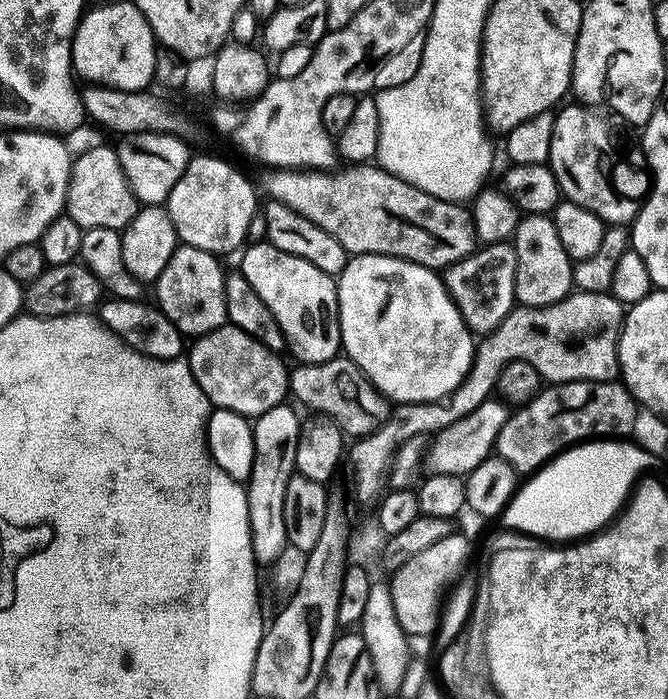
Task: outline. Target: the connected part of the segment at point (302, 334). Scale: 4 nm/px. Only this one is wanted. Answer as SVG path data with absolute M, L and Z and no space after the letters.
M267 242L248 244L243 252L238 270L246 282L250 282L258 298L266 302L270 314L274 314L287 347L290 352L292 348L293 354L297 356L295 359L305 364L321 364L337 359L342 348L337 281L318 270L318 266L306 262L306 258L286 254L286 250L278 250Z

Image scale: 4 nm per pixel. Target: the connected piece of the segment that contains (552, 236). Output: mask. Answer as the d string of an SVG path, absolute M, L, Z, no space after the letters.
M528 214L516 225L516 304L525 308L546 308L562 302L574 291L572 269L574 261L562 250L562 241L548 214Z

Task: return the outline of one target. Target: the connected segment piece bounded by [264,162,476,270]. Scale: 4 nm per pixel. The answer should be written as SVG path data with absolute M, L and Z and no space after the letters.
M372 162L350 166L346 170L338 176L322 170L274 170L265 178L264 188L271 199L290 206L295 212L310 218L314 226L322 226L326 234L338 238L340 245L352 256L393 256L421 264L424 268L443 270L463 256L472 255L476 244L476 228L472 225L471 211L463 203L426 194Z

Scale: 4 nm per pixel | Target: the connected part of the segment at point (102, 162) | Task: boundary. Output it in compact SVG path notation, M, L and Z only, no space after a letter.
M100 144L97 148L88 148L81 156L75 157L72 165L72 178L68 183L68 202L66 205L66 214L70 218L74 218L74 222L78 222L78 226L82 229L93 228L94 226L106 226L122 230L130 221L136 217L138 211L138 201L136 195L132 192L132 187L128 185L128 179L122 166L120 159L116 153L115 147Z

